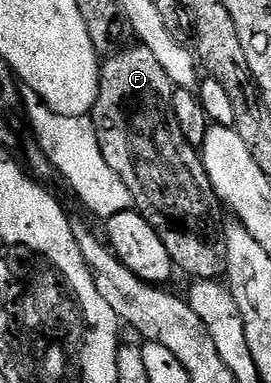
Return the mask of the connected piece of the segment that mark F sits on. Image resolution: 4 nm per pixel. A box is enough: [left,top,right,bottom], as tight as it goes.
[92,45,226,280]

